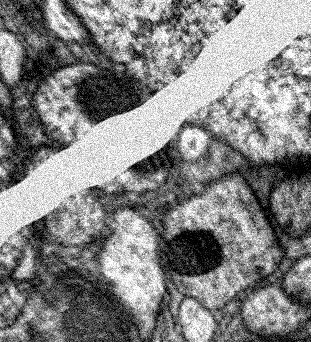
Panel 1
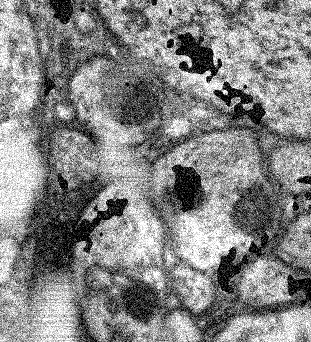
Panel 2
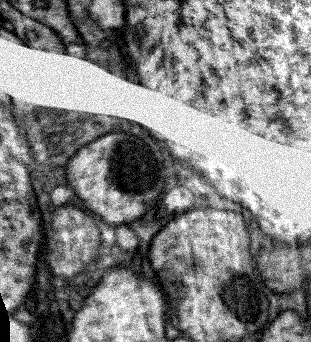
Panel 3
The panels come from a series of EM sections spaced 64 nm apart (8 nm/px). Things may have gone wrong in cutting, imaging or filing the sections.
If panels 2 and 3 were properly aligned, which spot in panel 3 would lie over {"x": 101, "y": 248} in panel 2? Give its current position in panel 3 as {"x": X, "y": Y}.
{"x": 101, "y": 335}

